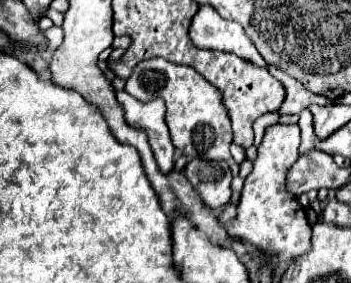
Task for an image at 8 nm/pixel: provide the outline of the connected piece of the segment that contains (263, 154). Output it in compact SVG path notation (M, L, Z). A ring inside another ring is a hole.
M272 125L268 127L254 161L252 173L246 177L238 201L238 217L226 223L232 237L250 241L254 247L266 251L276 263L288 257L300 257L310 245L310 225L298 199L286 191L286 173L298 161L300 147L300 127L298 125Z

